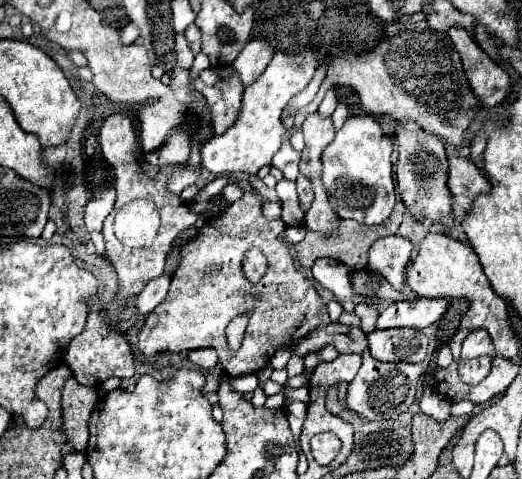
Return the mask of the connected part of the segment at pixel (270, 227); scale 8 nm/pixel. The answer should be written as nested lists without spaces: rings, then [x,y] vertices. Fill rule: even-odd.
[[[245,193],[239,201],[231,203],[217,219],[207,221],[205,227],[199,231],[199,235],[181,249],[183,259],[171,279],[171,289],[167,293],[167,299],[161,305],[157,305],[145,317],[143,325],[139,327],[139,333],[137,333],[139,351],[143,355],[151,357],[151,355],[155,355],[155,351],[157,353],[165,353],[165,351],[181,353],[185,349],[191,351],[191,349],[201,349],[201,347],[213,347],[219,355],[219,361],[221,361],[225,373],[231,377],[239,377],[239,375],[261,371],[283,343],[293,345],[293,343],[297,343],[299,337],[305,337],[315,327],[331,323],[327,307],[315,293],[311,281],[305,279],[295,269],[293,257],[289,253],[291,245],[277,239],[277,235],[281,235],[283,229],[285,229],[283,219],[263,217],[261,203],[251,193]],[[251,247],[257,247],[267,257],[267,265],[269,265],[267,273],[255,285],[251,285],[251,281],[243,275],[243,259]],[[245,311],[249,311],[249,325],[247,325],[239,353],[231,355],[227,349],[227,341],[225,341],[225,327],[235,315],[241,315]]]

